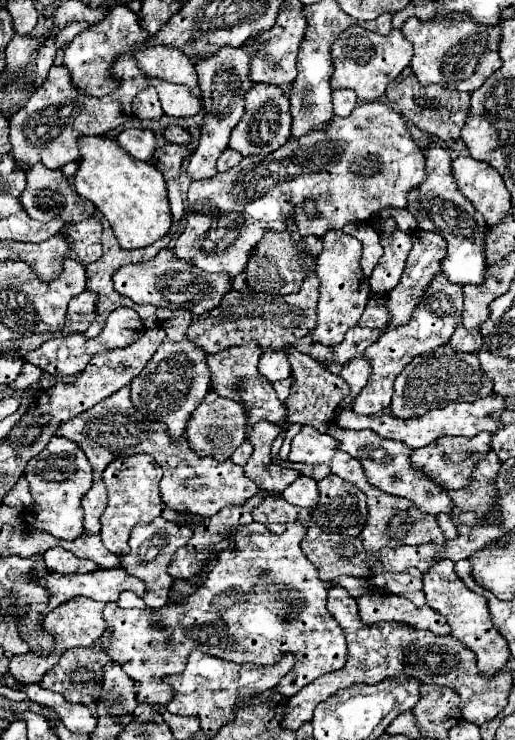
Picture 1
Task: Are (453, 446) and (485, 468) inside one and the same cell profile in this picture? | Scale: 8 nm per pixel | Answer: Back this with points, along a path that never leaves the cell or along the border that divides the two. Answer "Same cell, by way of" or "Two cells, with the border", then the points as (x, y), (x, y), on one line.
Two cells, with the border (449, 490), (461, 489), (463, 486), (466, 486), (474, 470), (475, 462), (478, 462), (479, 458), (483, 458), (487, 450), (491, 448)

